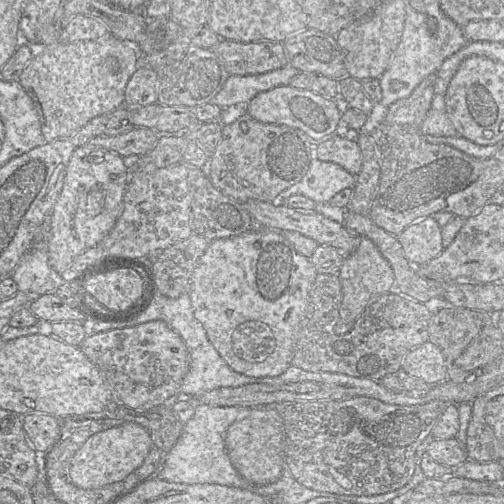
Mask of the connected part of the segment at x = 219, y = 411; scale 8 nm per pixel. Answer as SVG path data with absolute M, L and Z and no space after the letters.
M196 403L193 416L183 423L182 432L169 450L163 469L157 478L175 483L213 483L244 489L262 486L249 483L237 472L225 447L226 430L243 409L249 409L249 407Z

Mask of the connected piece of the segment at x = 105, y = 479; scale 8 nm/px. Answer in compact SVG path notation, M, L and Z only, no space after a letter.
M124 422L90 436L71 458L67 477L72 484L85 490L100 489L124 481L143 463L151 447L150 434L144 427L135 422Z

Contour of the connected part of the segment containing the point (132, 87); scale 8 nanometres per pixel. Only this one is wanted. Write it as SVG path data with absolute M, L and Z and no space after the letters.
M149 66L137 68L125 88L124 105L141 107L157 103L158 76Z

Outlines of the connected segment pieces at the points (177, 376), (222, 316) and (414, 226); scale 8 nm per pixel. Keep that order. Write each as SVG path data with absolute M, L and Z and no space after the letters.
M162 320L87 335L78 347L102 372L114 400L135 410L154 408L172 395L179 394L179 386L189 370L189 355L182 338Z
M261 228L260 230L251 230L236 237L211 241L203 255L195 264L190 278L188 295L190 297L195 318L202 324L209 341L232 370L251 377L274 377L280 375L292 365L291 361L296 339L298 337L301 318L303 316L310 288L315 281L316 275L316 269L311 261L298 253L293 245L287 241L279 231L269 228Z
M428 216L407 226L397 240L407 260L421 266L437 257L442 251L441 227Z

